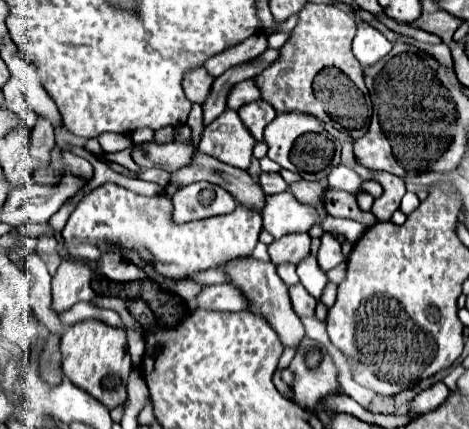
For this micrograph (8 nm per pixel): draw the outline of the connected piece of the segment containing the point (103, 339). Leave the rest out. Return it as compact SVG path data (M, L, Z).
M97 319L81 321L61 335L61 367L63 375L71 383L75 383L79 389L91 393L95 399L99 399L107 409L115 409L125 403L125 377L131 371L131 359L127 353L127 337L123 329L109 327Z

